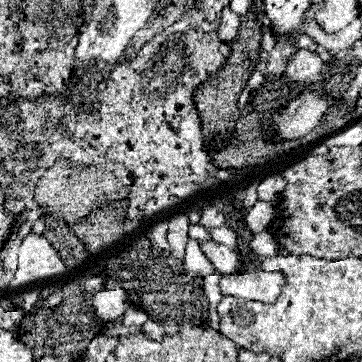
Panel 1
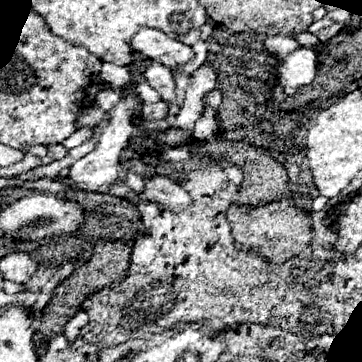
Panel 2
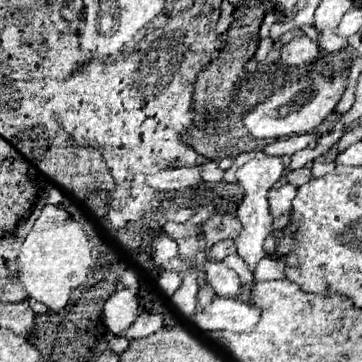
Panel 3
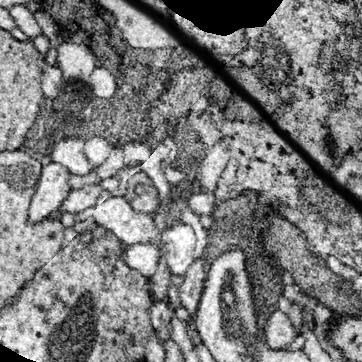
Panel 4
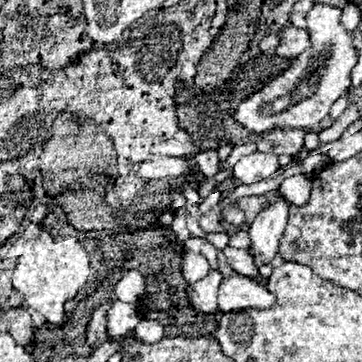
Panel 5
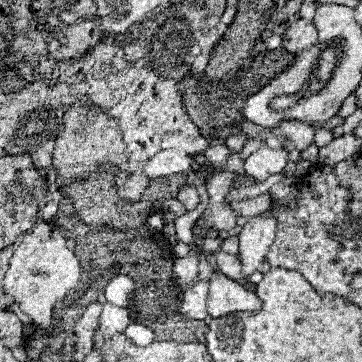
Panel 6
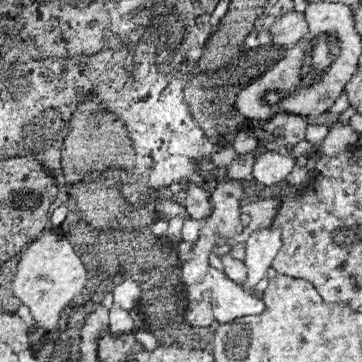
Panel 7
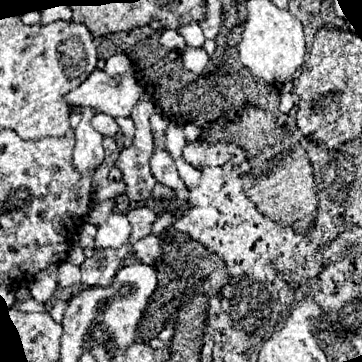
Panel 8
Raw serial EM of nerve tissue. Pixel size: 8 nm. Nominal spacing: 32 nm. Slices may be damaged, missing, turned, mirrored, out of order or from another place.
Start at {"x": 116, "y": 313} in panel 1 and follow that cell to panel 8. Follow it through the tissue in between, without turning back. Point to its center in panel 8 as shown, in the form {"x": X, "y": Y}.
{"x": 192, "y": 36}

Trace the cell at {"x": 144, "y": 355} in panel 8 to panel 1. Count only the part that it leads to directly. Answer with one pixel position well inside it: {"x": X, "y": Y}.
{"x": 304, "y": 67}

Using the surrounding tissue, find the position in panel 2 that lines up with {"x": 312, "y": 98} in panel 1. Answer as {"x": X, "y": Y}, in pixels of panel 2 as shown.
{"x": 20, "y": 228}

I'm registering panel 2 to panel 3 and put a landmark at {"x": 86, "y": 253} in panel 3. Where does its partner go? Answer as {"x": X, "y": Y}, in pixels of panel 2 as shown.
{"x": 312, "y": 134}

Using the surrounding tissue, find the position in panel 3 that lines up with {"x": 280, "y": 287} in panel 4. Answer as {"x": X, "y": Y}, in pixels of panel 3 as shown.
{"x": 259, "y": 66}

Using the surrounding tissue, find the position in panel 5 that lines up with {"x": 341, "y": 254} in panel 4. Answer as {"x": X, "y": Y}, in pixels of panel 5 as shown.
{"x": 208, "y": 17}

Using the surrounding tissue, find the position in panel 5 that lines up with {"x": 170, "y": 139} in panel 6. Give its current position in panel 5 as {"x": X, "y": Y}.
{"x": 160, "y": 143}

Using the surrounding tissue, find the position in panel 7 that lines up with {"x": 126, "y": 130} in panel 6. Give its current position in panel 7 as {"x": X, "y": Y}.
{"x": 133, "y": 136}

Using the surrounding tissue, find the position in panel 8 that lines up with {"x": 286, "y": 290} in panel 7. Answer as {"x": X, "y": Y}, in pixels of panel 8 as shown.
{"x": 50, "y": 127}

